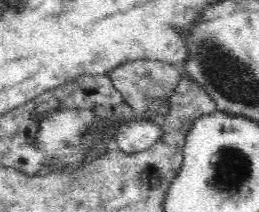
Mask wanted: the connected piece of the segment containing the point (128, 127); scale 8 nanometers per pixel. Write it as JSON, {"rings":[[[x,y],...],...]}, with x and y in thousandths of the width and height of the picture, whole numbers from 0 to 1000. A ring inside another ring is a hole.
{"rings":[[[506,566],[475,575],[444,637],[444,698],[490,722],[541,717],[606,675],[629,675],[629,613],[614,571]]]}

